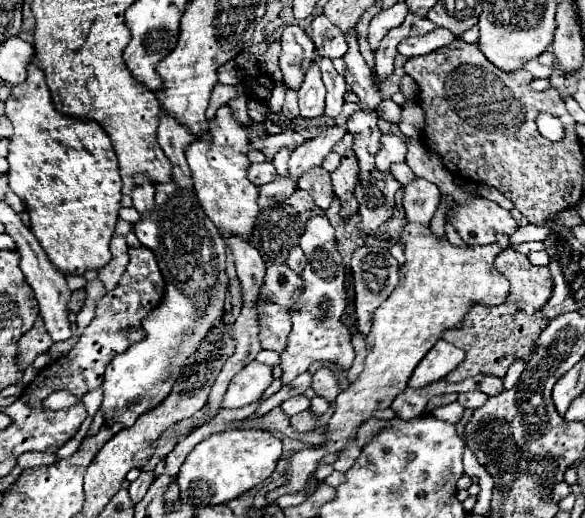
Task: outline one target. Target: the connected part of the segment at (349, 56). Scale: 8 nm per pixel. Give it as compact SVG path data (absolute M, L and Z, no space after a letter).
M356 27L352 31L348 31L346 43L348 43L348 53L344 55L344 61L346 61L346 83L350 85L350 89L356 93L356 97L362 103L378 105L382 99L374 91L374 85L370 81L370 67L366 65L366 61L362 59L360 51L358 51L358 31L356 31Z

